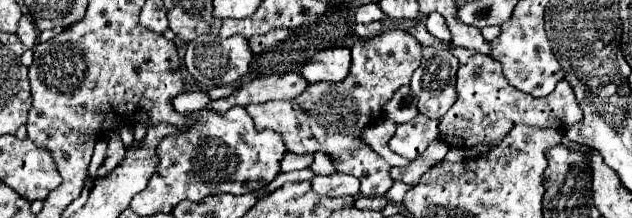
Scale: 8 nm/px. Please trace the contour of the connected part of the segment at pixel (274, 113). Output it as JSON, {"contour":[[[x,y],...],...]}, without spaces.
{"contour":[[[388,30],[378,34],[376,38],[368,38],[368,40],[360,40],[352,46],[352,64],[350,64],[350,72],[342,82],[316,82],[316,84],[308,84],[308,90],[304,90],[298,98],[292,100],[276,100],[276,102],[268,102],[268,104],[252,104],[246,106],[248,114],[252,114],[254,126],[258,130],[276,130],[290,152],[294,154],[316,154],[316,152],[324,152],[332,158],[334,166],[338,172],[344,174],[352,174],[360,180],[360,192],[362,196],[384,196],[394,180],[390,178],[390,168],[388,162],[384,162],[384,158],[380,158],[368,144],[364,144],[360,140],[364,128],[368,128],[370,124],[376,124],[384,118],[384,104],[394,96],[394,92],[400,86],[408,86],[410,78],[414,74],[414,70],[420,66],[422,60],[422,44],[410,36],[404,30]]]}

